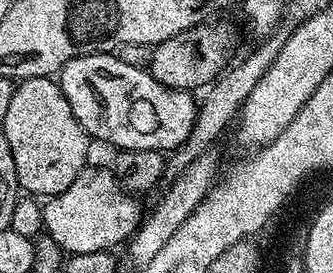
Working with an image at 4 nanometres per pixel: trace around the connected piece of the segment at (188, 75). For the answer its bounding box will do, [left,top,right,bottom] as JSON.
[149,24,235,90]

